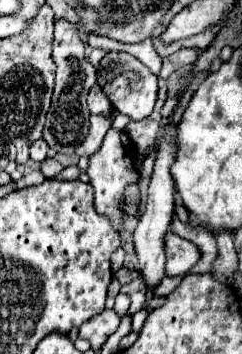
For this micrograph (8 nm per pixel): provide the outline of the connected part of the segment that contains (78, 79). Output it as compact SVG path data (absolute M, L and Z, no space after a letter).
M61 19L55 21L55 33L53 33L53 61L57 63L57 75L55 75L55 91L51 99L51 107L47 113L47 121L43 127L43 139L51 149L57 153L71 155L77 147L71 147L73 143L81 143L89 133L89 109L87 109L87 93L89 87L97 81L95 67L85 59L85 45L79 37L79 31L73 23Z

